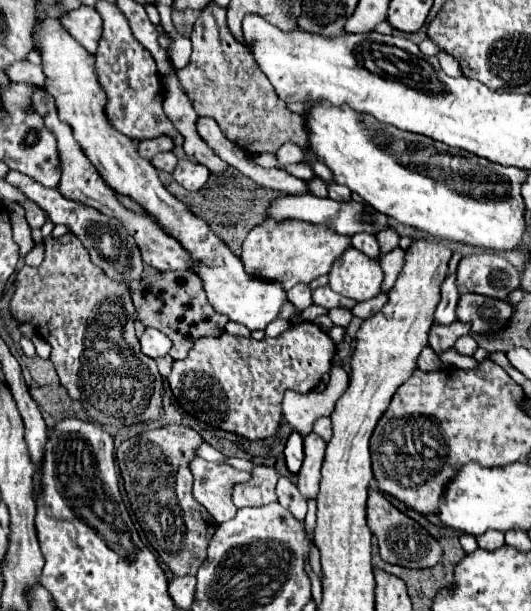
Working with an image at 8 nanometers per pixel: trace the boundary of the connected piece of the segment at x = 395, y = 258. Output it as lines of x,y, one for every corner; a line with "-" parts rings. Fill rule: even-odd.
402,248
390,250
390,252
380,260
380,266
382,266
384,274
386,274
384,284
382,284
382,290
388,292
388,290
394,286
400,270
402,270
402,266
404,266
404,250
402,250

